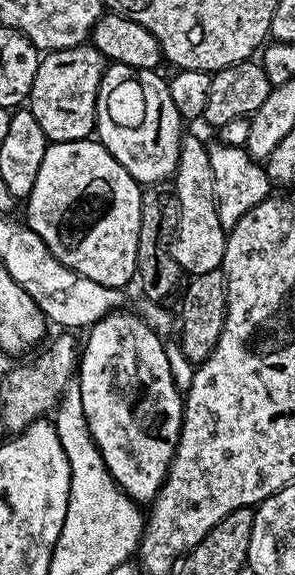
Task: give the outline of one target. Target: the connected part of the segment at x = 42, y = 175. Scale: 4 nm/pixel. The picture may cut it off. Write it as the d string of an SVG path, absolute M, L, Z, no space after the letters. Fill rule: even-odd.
M97 139L85 141L52 141L41 159L41 171L37 171L37 183L25 199L27 217L25 224L49 247L51 254L74 273L85 275L111 289L123 289L126 281L136 276L137 239L141 231L140 182L134 181L117 163L117 159Z

